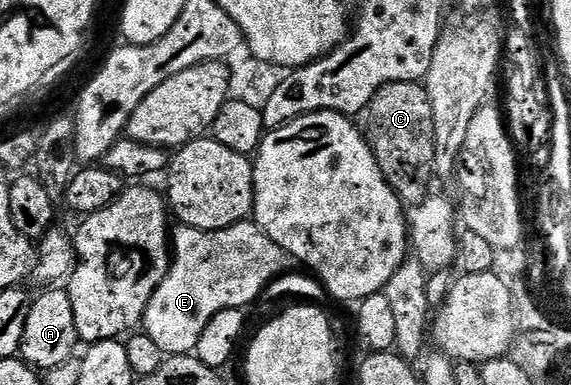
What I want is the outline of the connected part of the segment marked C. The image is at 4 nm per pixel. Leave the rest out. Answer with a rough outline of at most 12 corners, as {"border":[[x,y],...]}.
{"border":[[385,84],[366,110],[381,173],[405,206],[434,180],[425,86]]}

